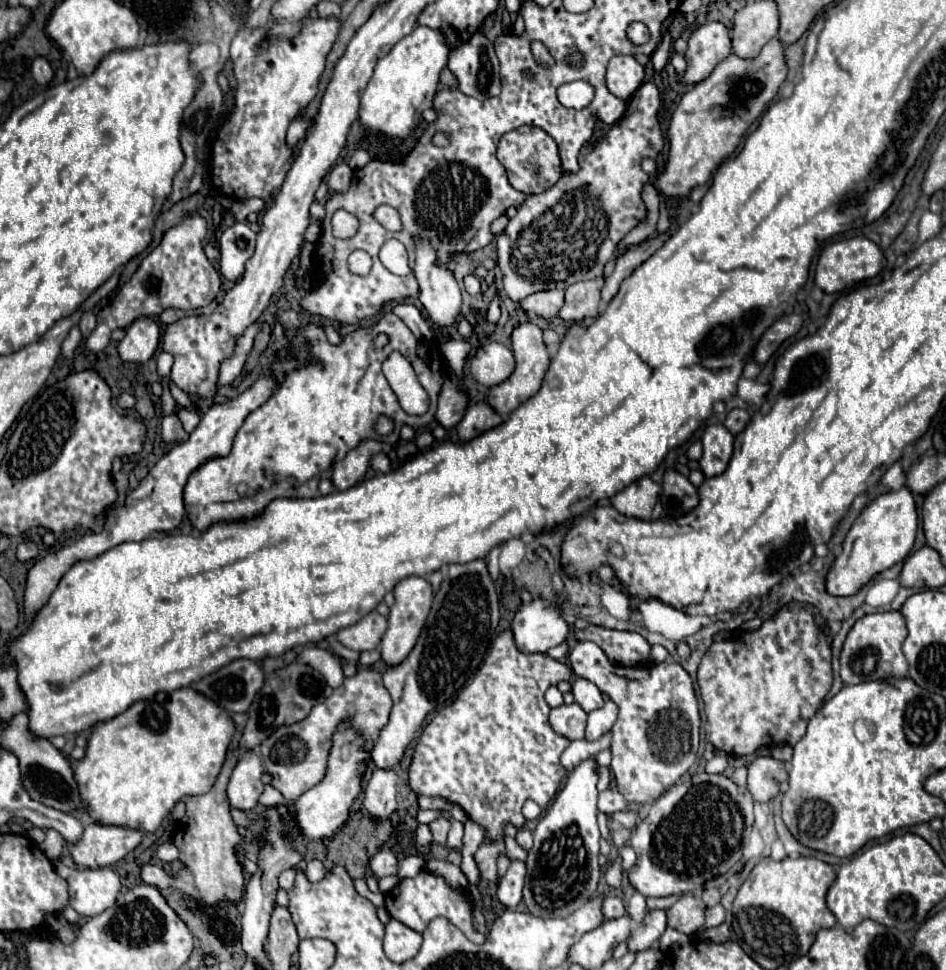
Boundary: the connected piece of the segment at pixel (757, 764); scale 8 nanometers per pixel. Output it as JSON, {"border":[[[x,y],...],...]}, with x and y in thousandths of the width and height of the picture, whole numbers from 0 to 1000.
{"border":[[[799,780],[791,789],[789,813],[793,815],[793,820],[799,828],[810,828],[822,820],[822,809],[831,801],[833,799],[831,799],[829,787],[816,782],[816,780]]]}

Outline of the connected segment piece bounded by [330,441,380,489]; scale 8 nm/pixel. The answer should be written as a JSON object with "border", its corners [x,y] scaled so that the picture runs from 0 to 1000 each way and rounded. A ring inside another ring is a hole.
{"border":[[[385,455],[376,463],[372,463],[362,475],[355,475],[351,481],[351,500],[355,504],[370,504],[376,500],[391,477],[391,471],[402,465],[402,457],[397,455]]]}

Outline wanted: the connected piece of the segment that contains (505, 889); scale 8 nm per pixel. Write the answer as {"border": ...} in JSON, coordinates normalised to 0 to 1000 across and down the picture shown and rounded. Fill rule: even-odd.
{"border":[[[543,886],[524,916],[524,925],[529,927],[529,931],[533,931],[535,935],[545,935],[552,929],[554,902],[556,902],[556,890]]]}

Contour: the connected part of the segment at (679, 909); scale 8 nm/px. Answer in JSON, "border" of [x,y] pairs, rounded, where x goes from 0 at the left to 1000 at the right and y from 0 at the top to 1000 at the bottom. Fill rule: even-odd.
{"border":[[[721,923],[706,939],[706,956],[725,962],[725,964],[734,964],[742,954],[744,954],[744,939],[746,933],[742,931],[740,925],[734,923]]]}

